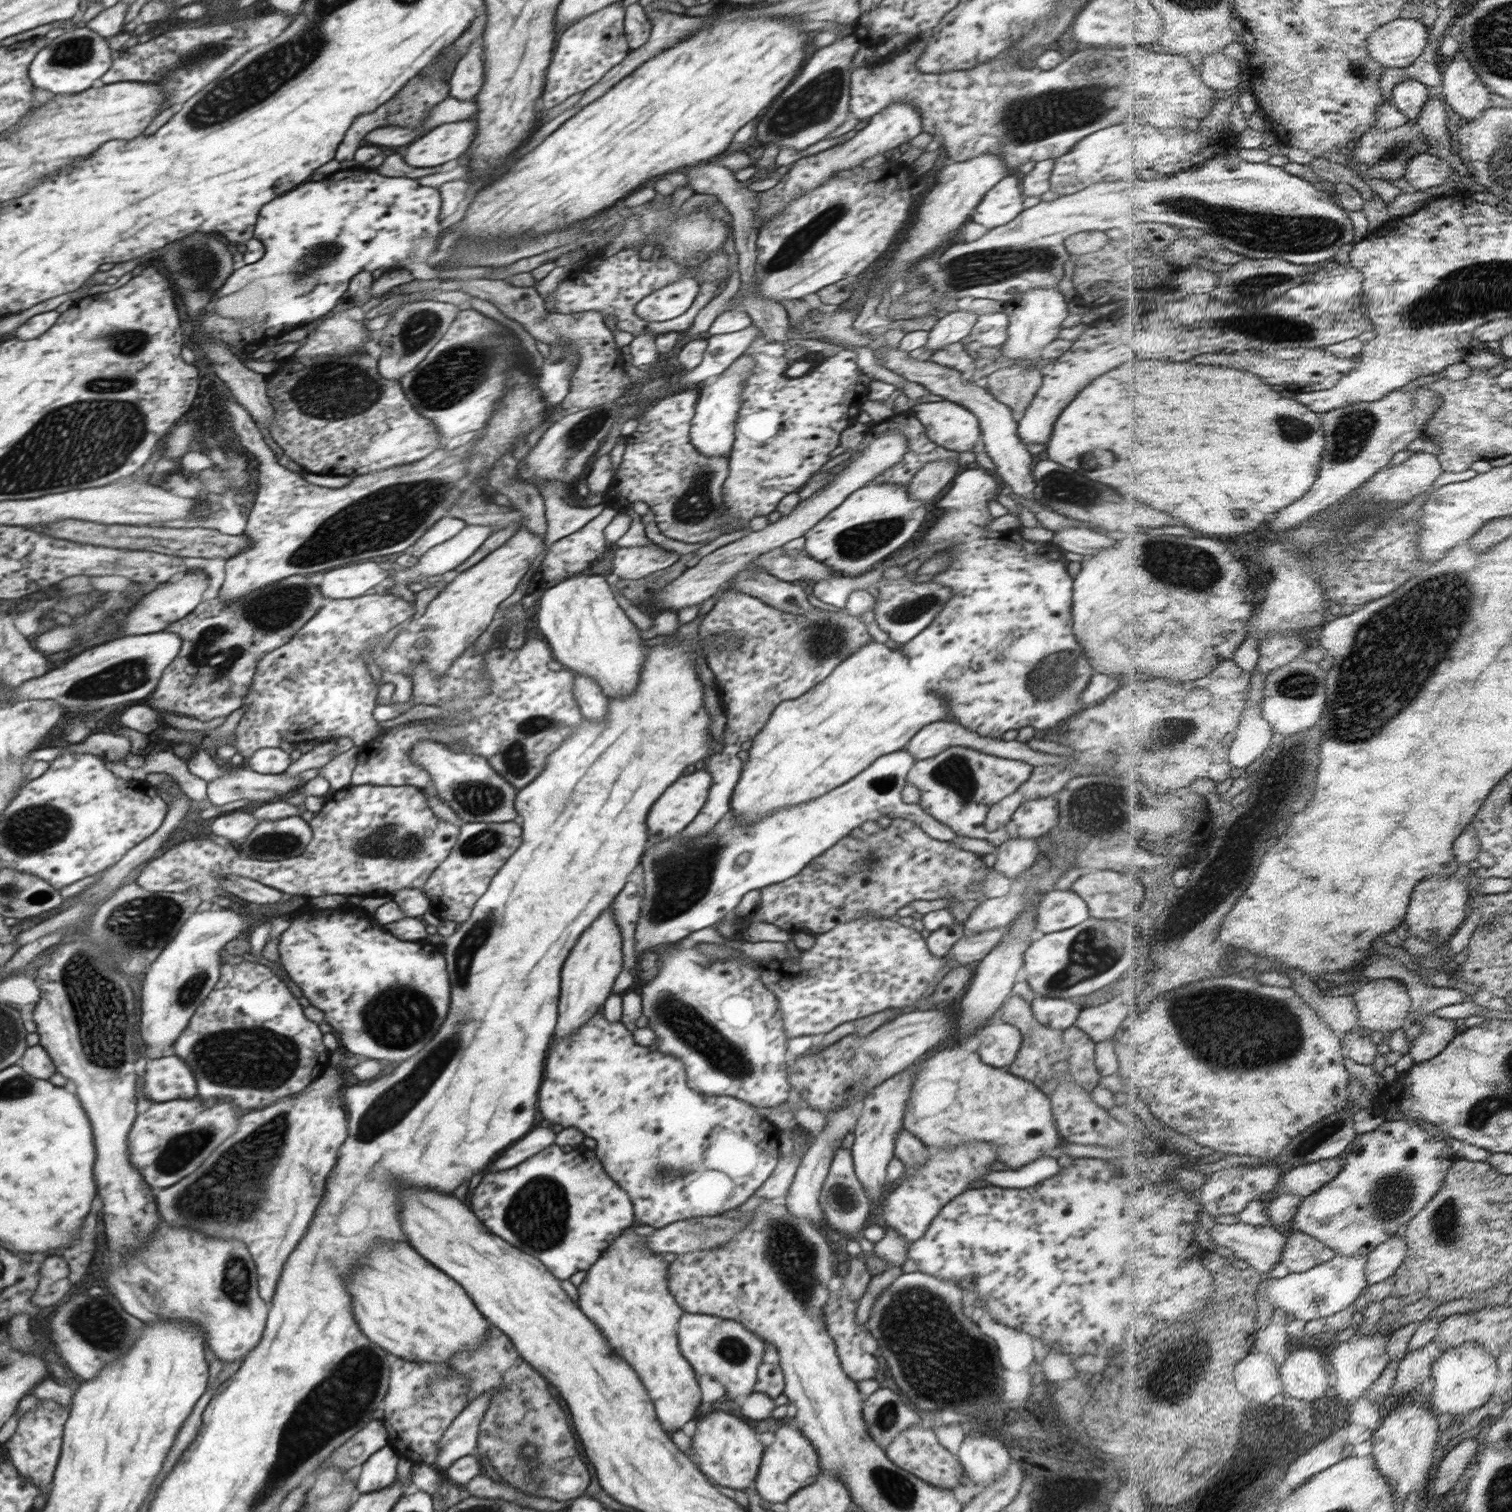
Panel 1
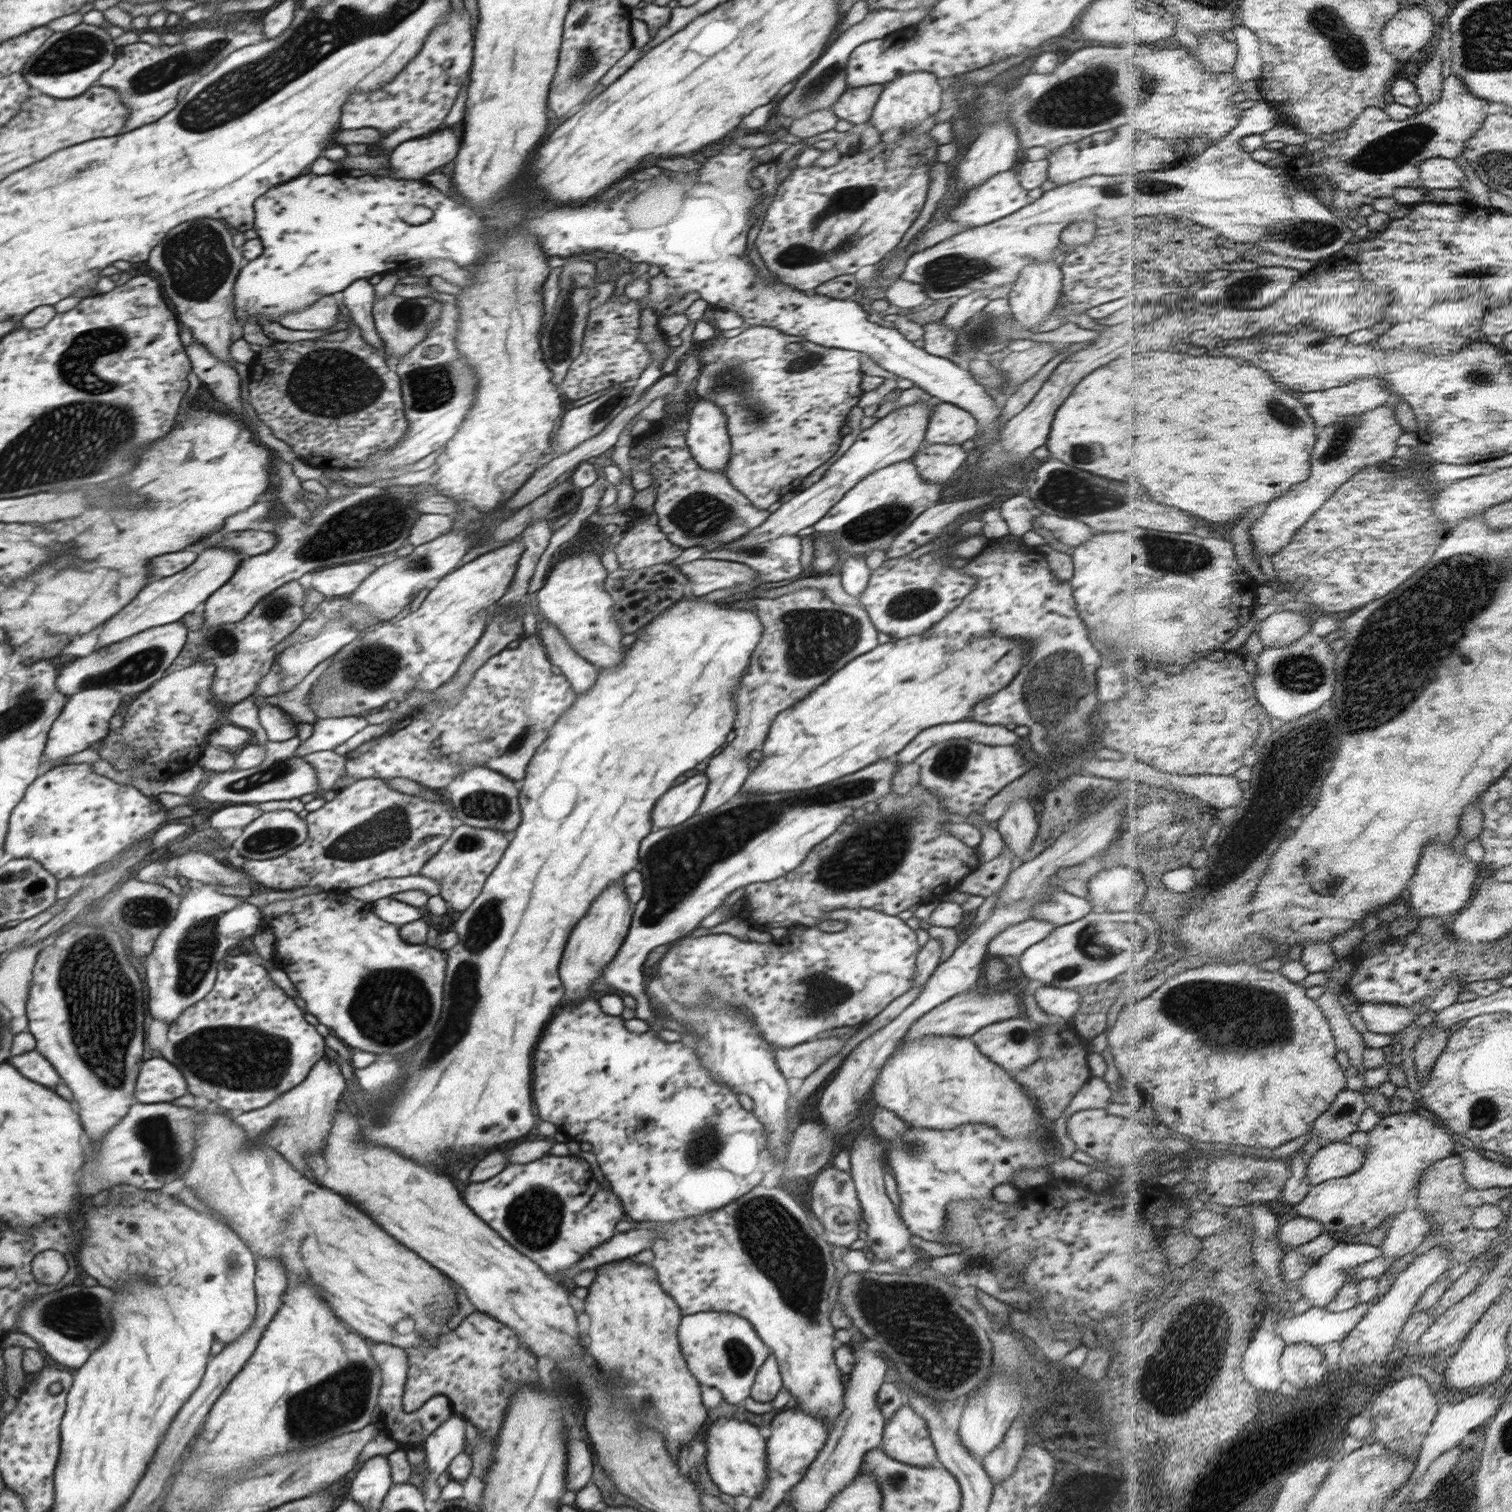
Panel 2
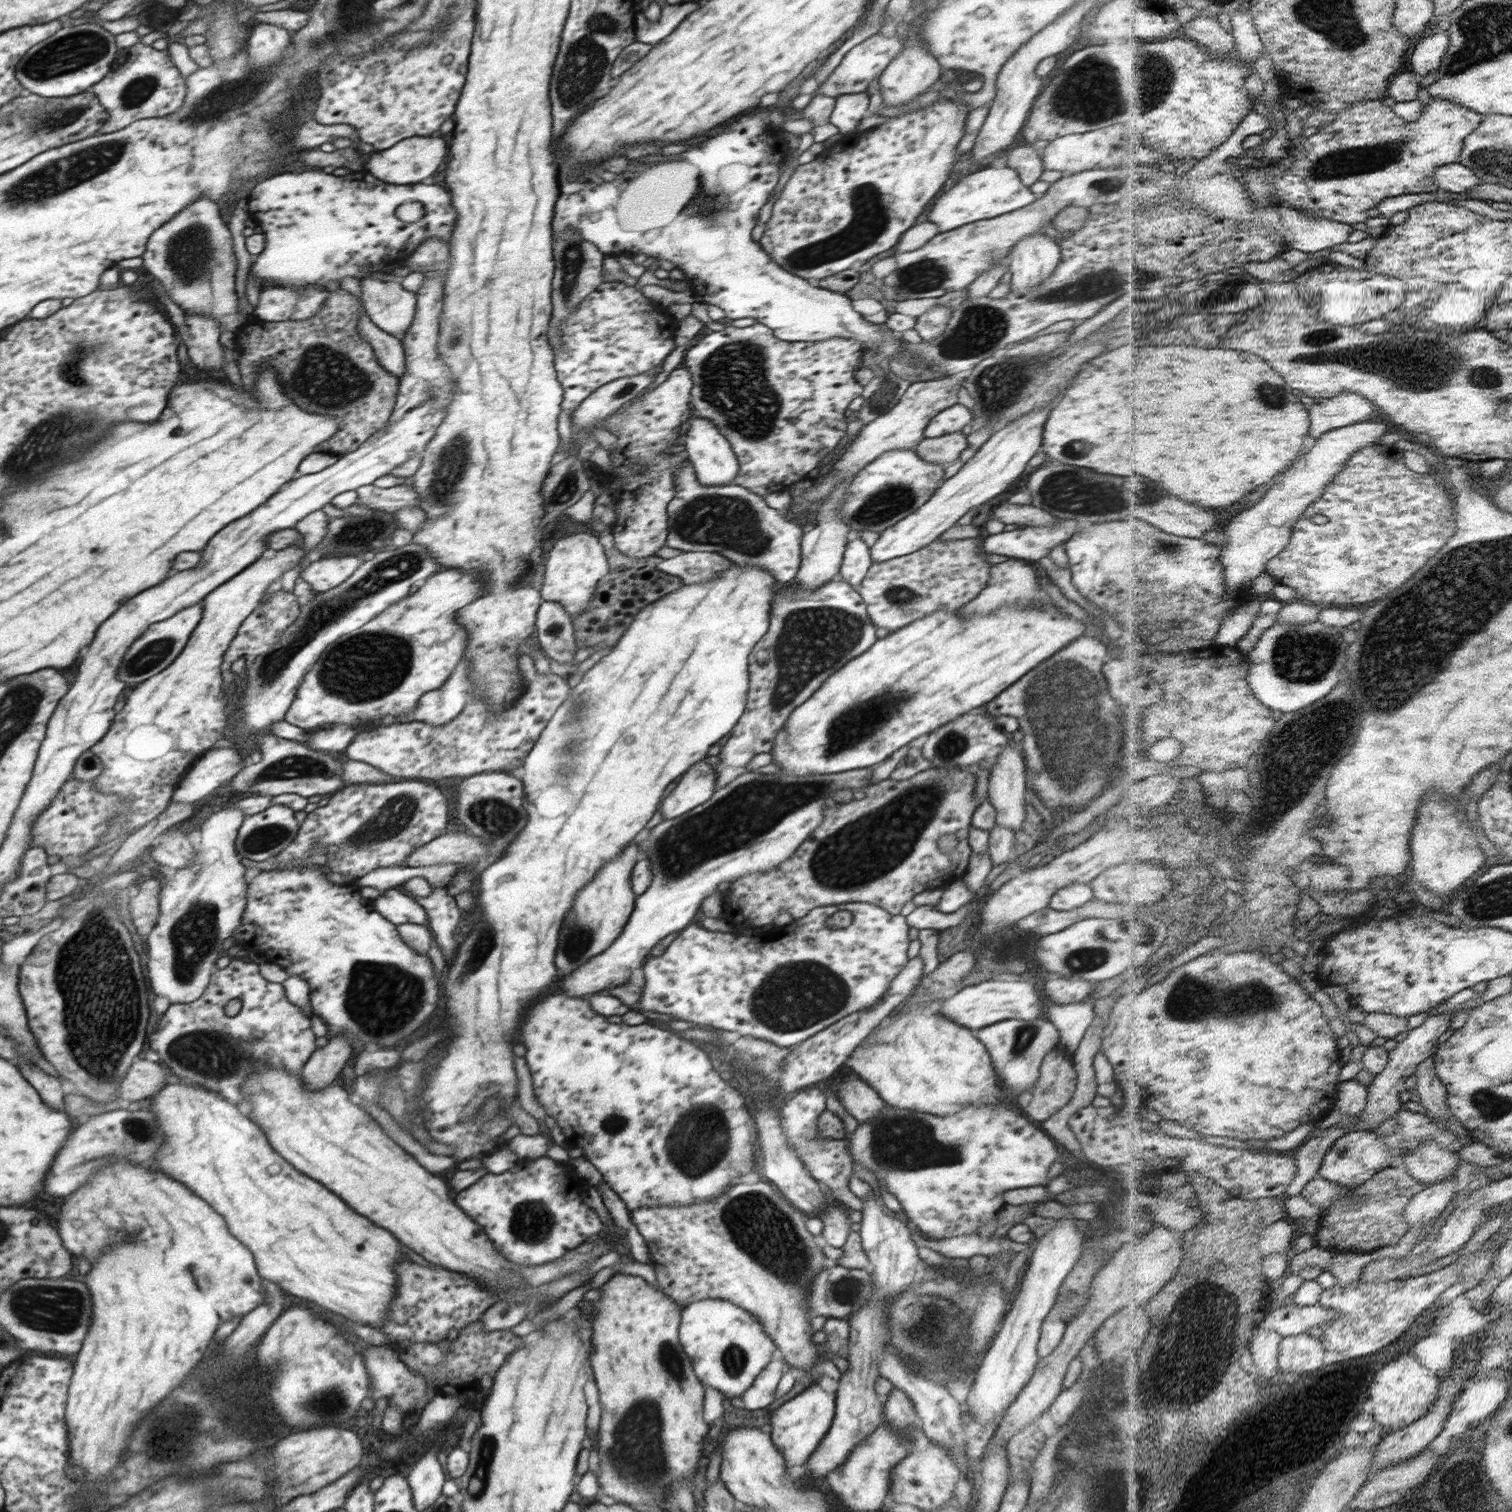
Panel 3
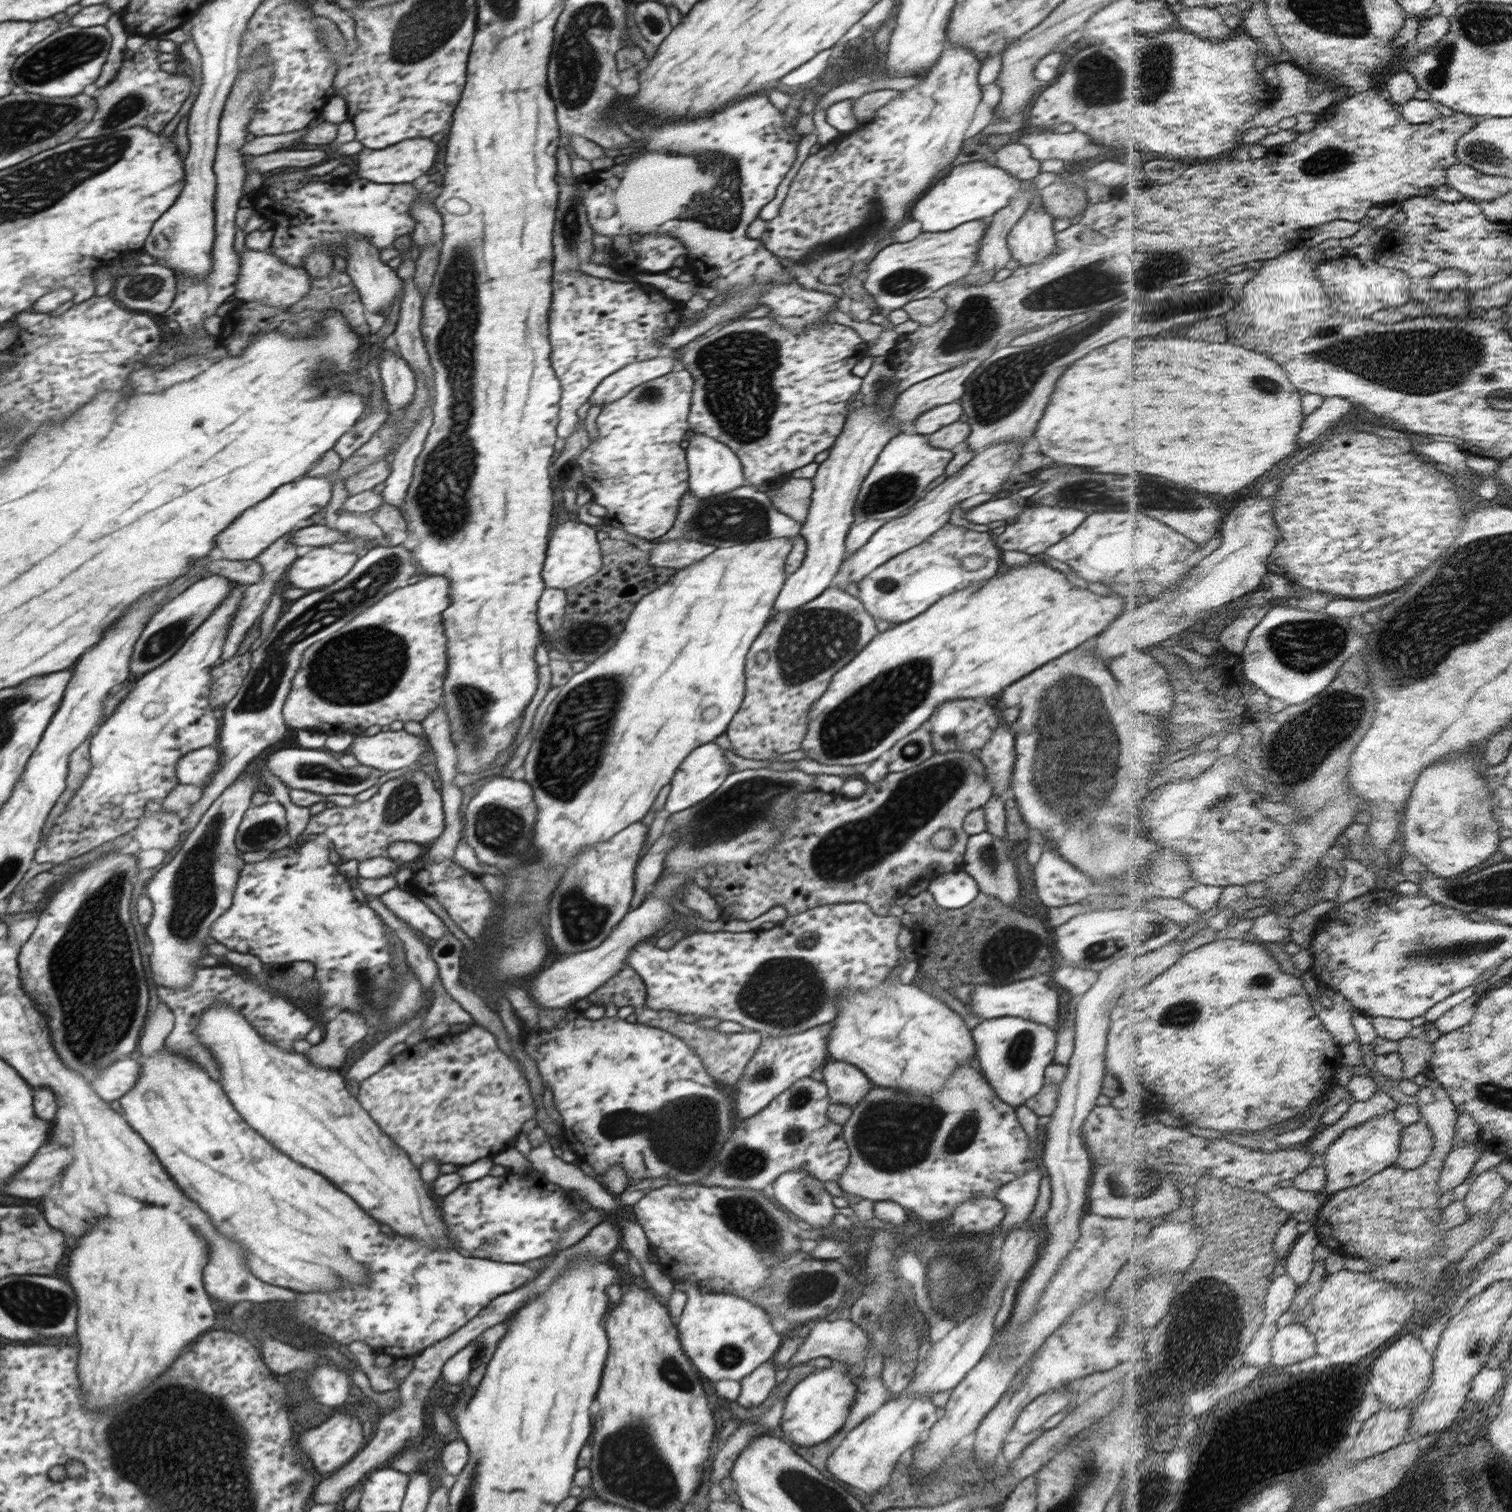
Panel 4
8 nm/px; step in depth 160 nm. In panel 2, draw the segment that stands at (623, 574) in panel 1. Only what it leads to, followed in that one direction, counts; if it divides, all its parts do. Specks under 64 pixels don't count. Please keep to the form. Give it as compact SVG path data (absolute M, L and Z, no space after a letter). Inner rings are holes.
M654 510L642 514L642 521L630 527L630 531L615 545L618 564L623 570L638 570L656 564L670 563L684 549L670 543L658 526Z

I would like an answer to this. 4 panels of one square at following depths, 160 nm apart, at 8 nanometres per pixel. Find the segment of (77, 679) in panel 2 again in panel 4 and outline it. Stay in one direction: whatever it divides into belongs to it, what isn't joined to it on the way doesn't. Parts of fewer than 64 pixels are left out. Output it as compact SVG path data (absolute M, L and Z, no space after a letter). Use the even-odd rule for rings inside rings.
M210 575L190 585L151 616L147 626L135 642L131 660L134 660L136 664L146 664L148 660L164 656L164 662L166 662L178 652L184 641L199 628L206 617L213 614L214 609L222 600L225 600L234 583L236 582L230 582L220 575Z

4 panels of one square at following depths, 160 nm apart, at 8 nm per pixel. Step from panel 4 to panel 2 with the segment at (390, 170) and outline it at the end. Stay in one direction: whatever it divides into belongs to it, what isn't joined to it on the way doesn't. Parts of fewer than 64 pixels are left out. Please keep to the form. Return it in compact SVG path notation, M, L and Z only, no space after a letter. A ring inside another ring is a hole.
M452 128L438 130L436 134L420 140L408 140L392 150L390 166L396 172L394 178L420 180L428 172L448 164L456 158L460 148L460 134Z

